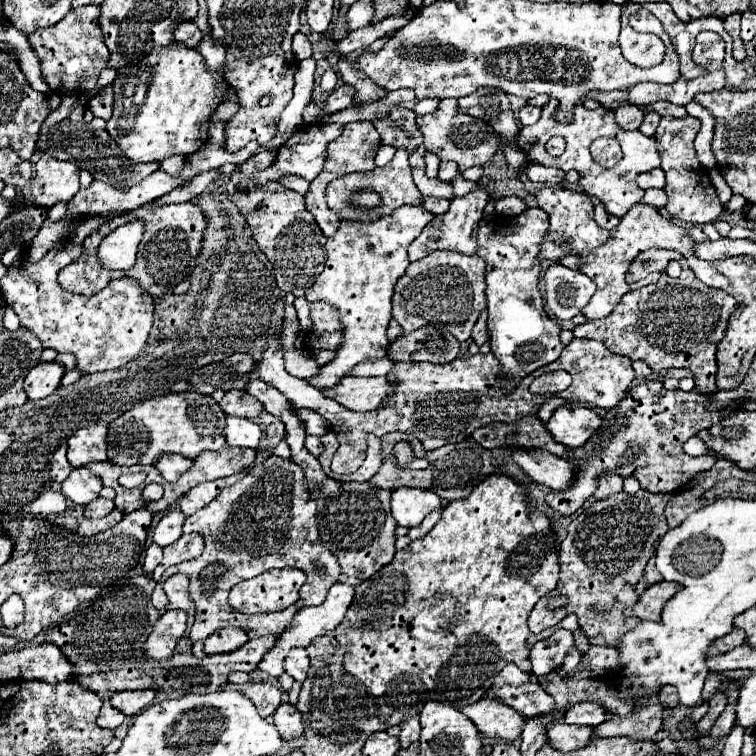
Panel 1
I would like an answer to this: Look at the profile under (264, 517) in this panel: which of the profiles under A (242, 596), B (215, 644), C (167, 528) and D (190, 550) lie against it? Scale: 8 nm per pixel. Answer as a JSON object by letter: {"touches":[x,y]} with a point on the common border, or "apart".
{"A":{"touches":[258,575]},"B":{"touches":[230,625]},"C":{"touches":[183,525]},"D":{"touches":[179,563]}}

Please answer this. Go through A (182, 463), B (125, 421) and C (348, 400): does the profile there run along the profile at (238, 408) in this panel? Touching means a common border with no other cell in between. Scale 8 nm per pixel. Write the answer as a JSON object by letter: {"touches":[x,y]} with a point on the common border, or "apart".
{"A":"apart","B":{"touches":[222,409]},"C":"apart"}

